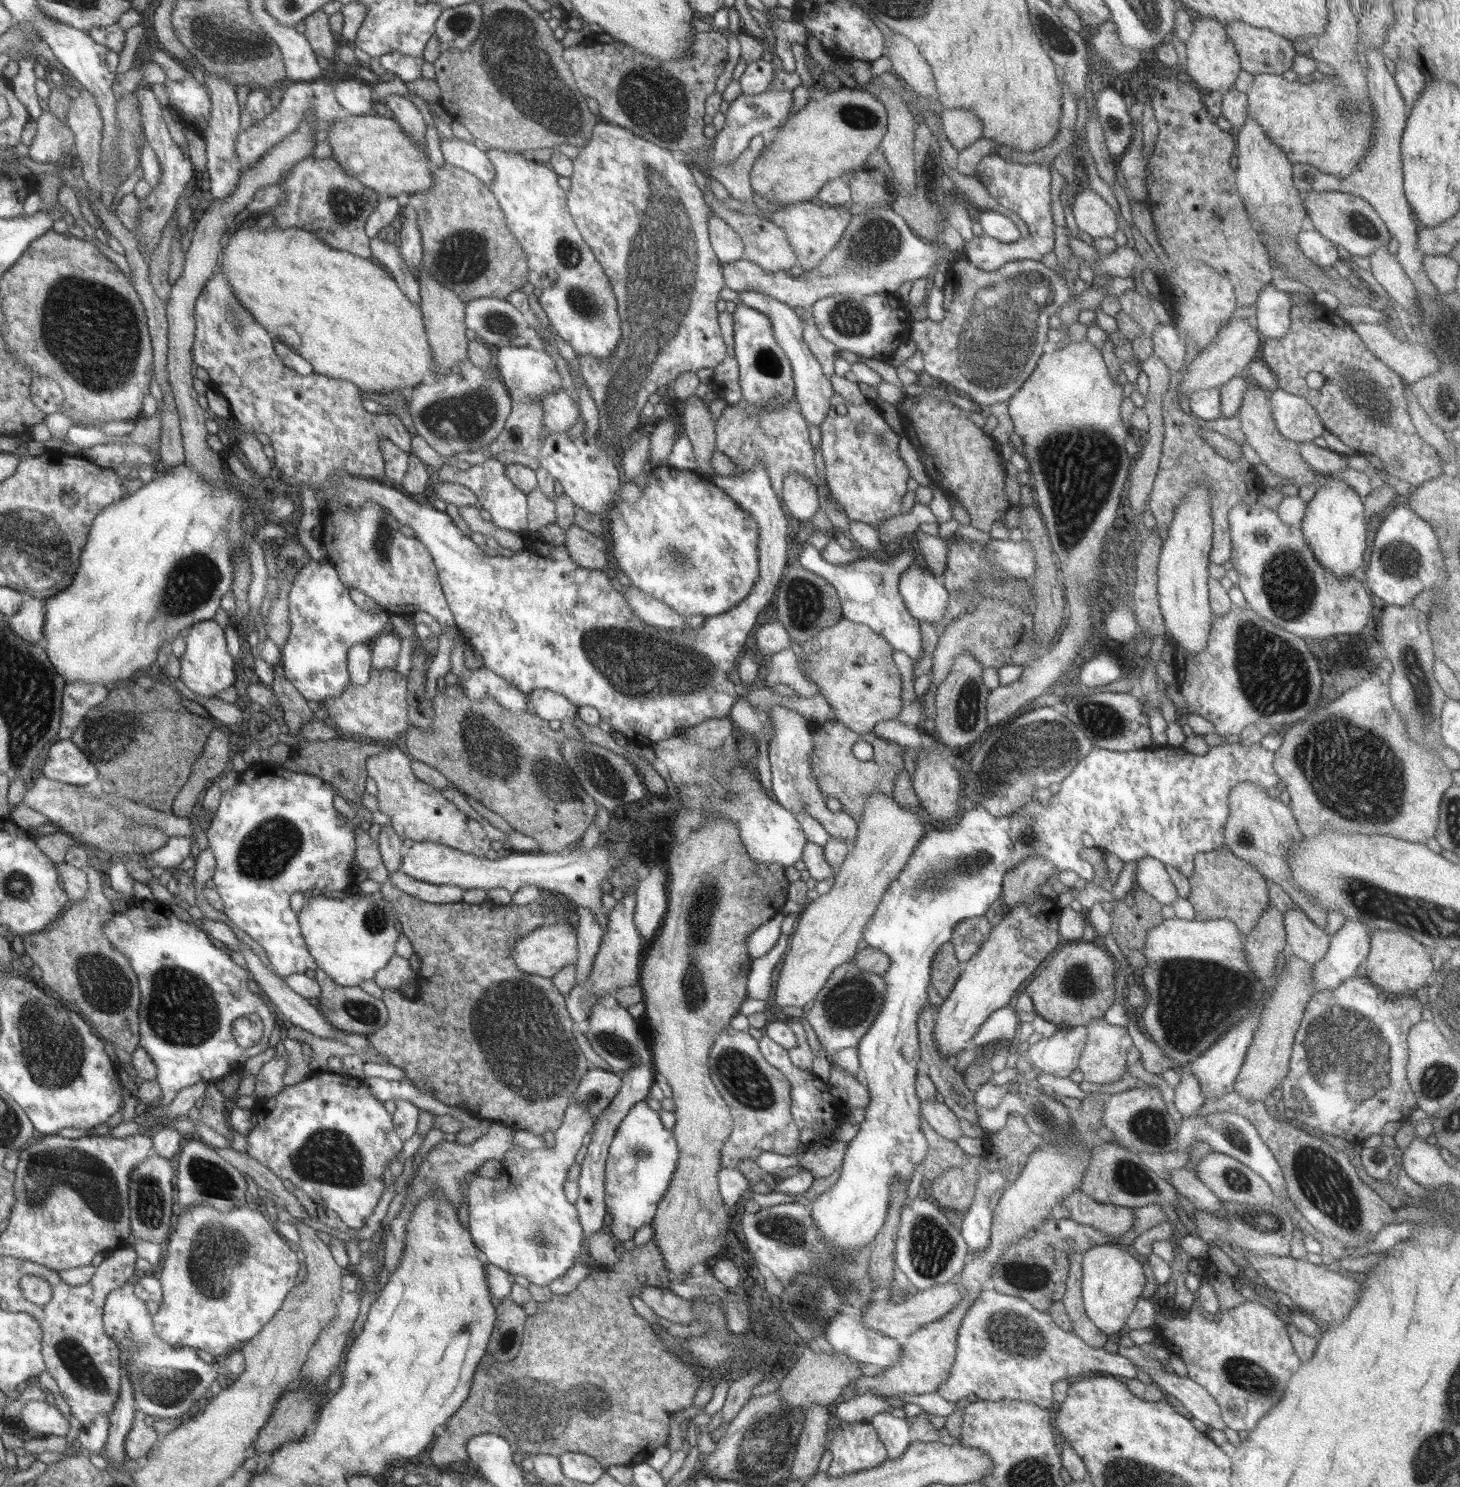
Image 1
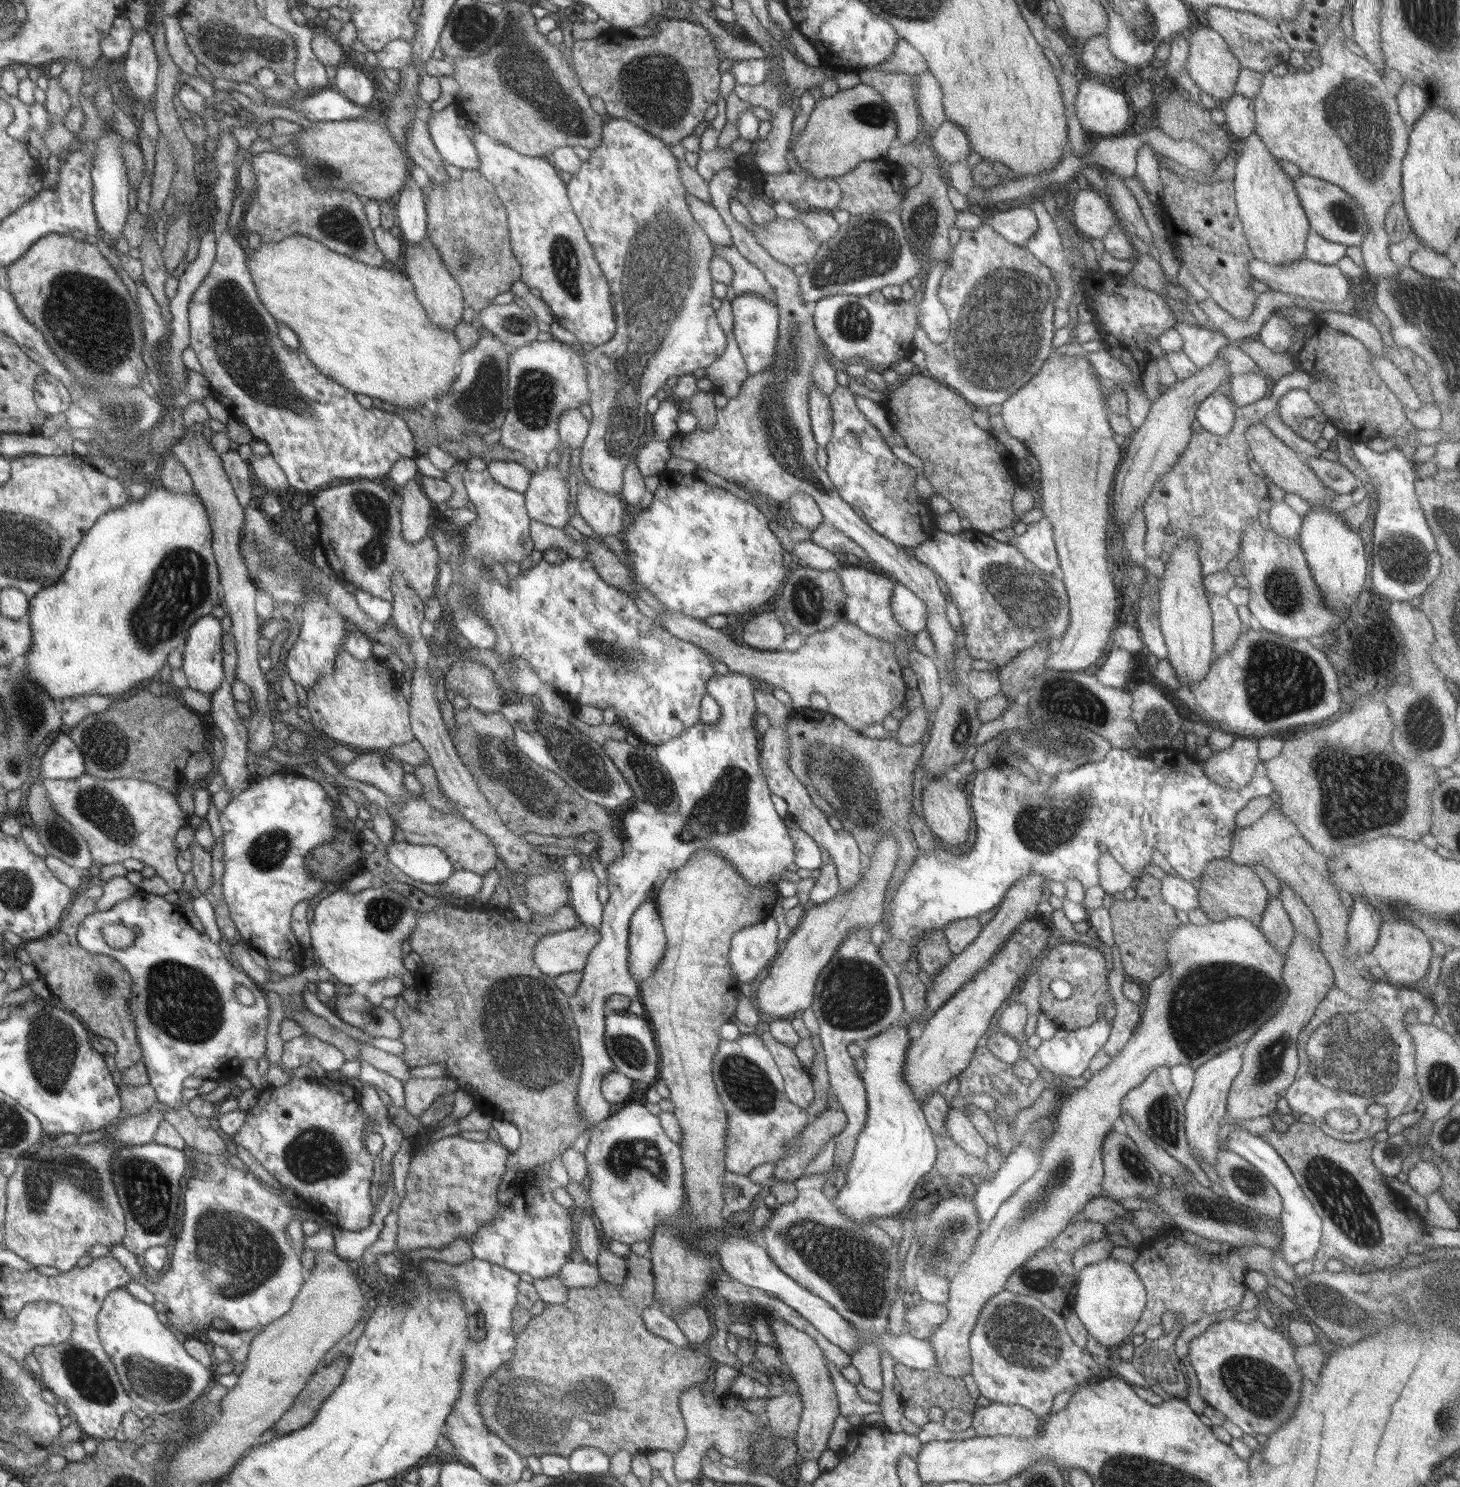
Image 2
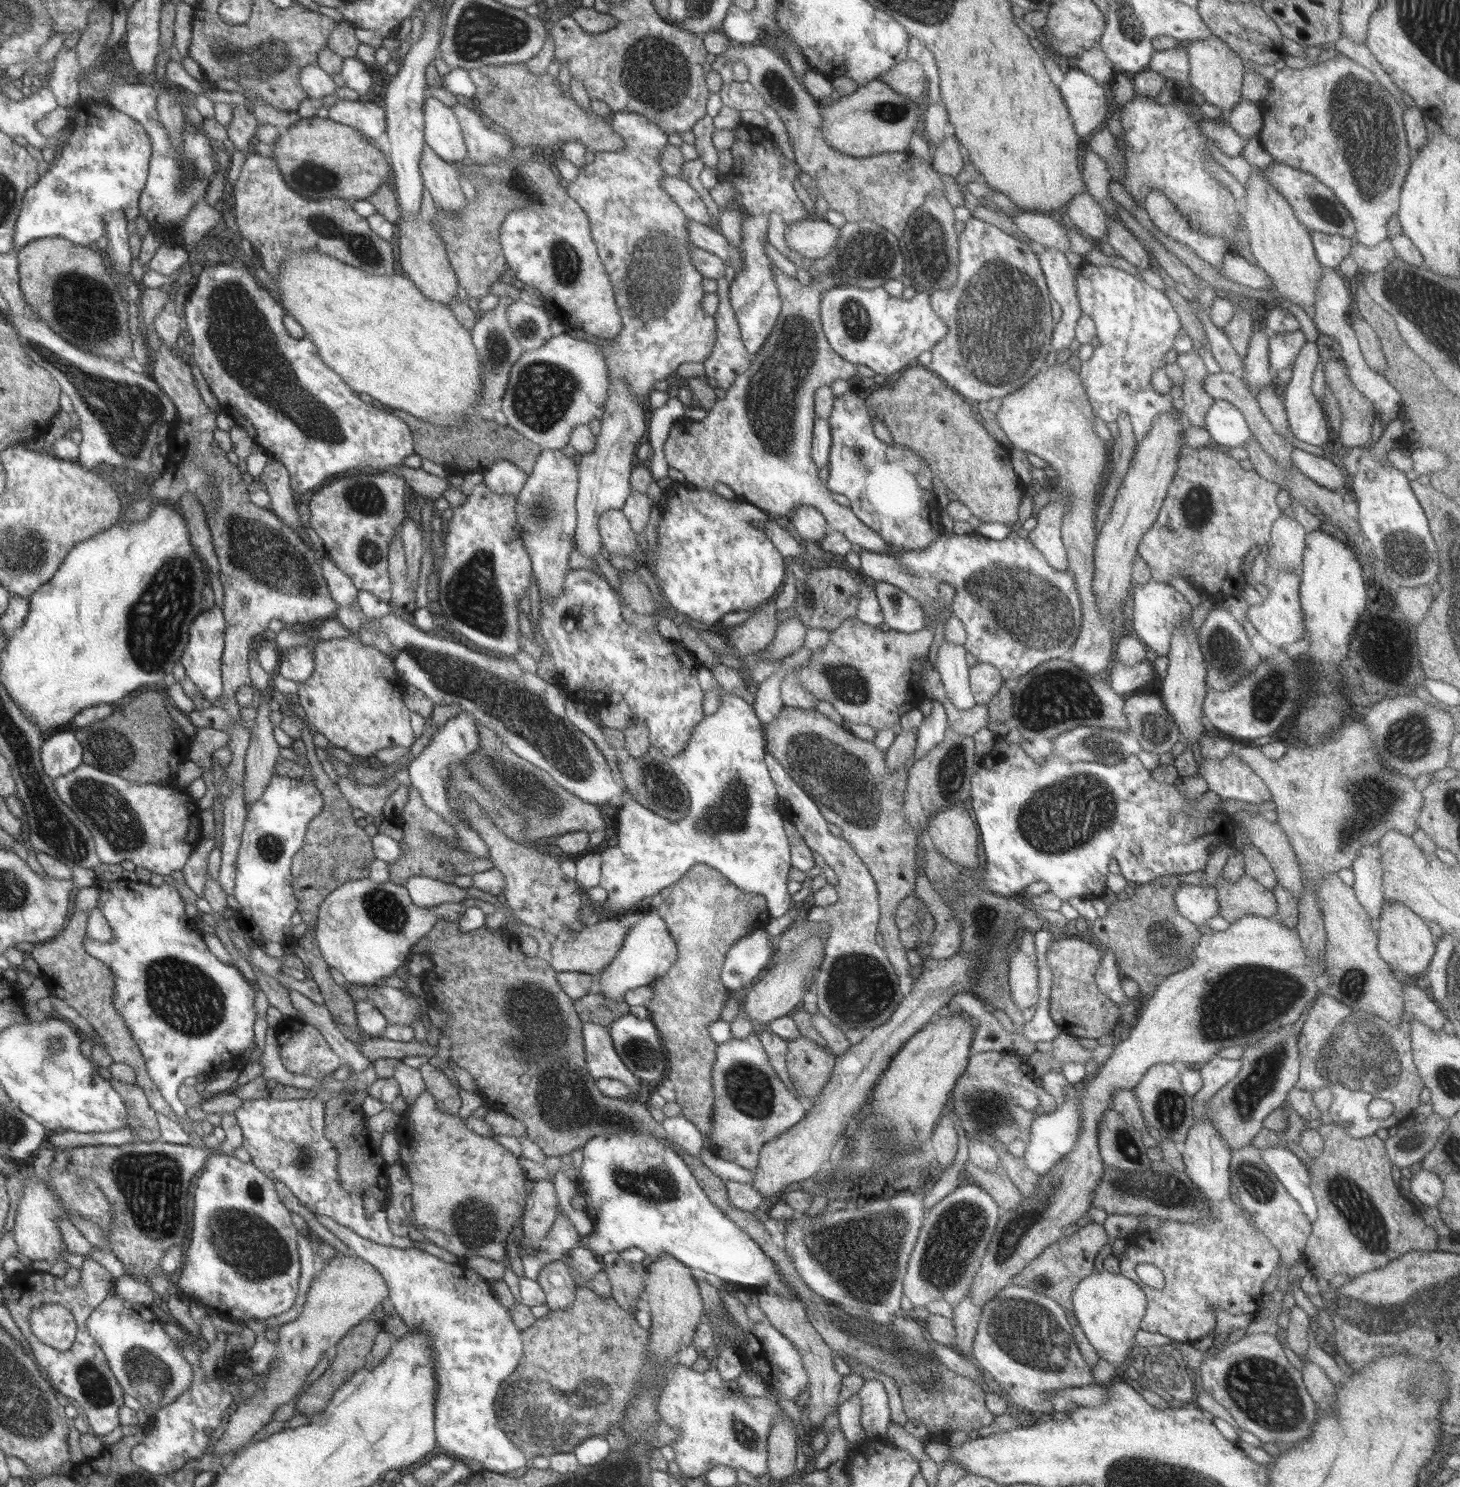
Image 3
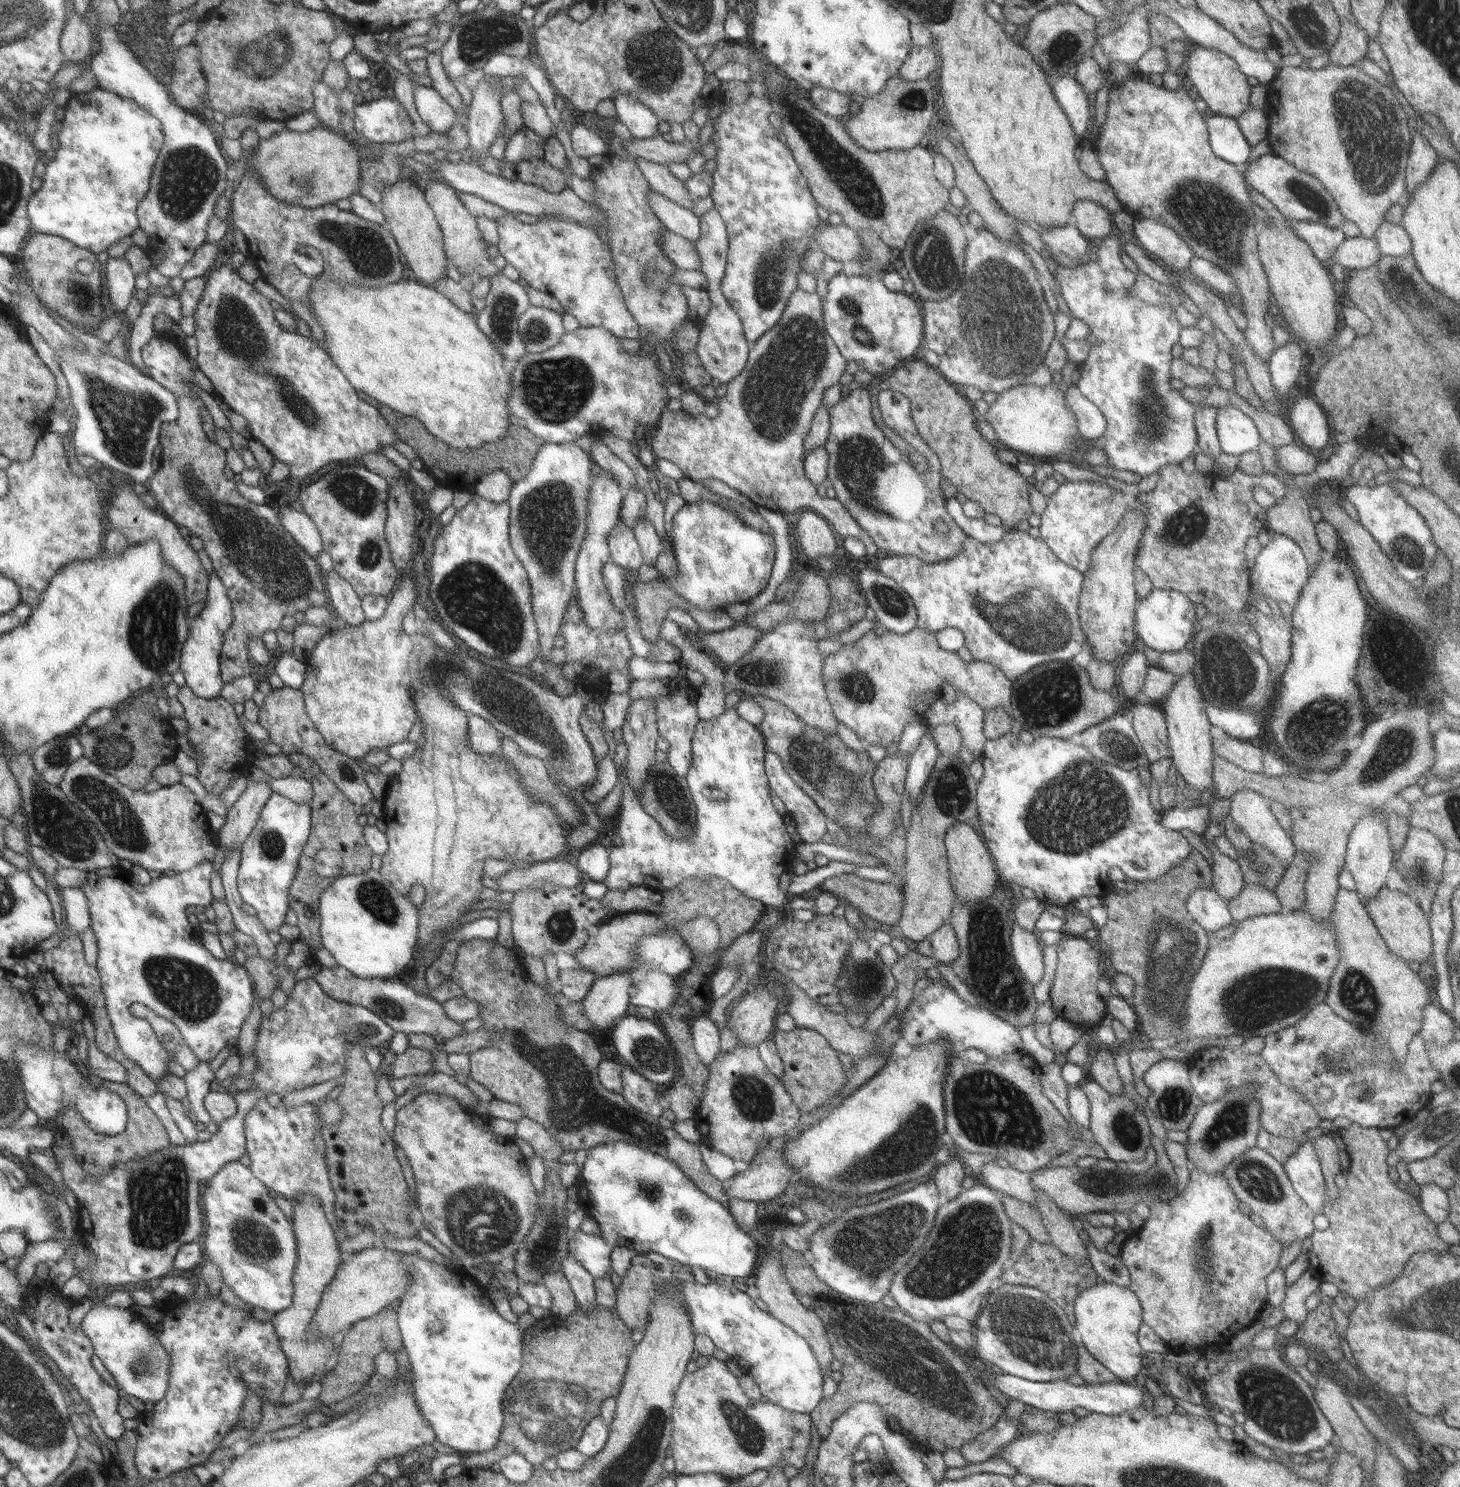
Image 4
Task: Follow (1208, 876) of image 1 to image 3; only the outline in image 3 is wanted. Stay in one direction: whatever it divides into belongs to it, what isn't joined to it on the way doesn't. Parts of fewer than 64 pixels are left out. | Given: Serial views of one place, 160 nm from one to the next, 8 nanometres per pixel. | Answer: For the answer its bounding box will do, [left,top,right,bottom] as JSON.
[1213,874,1278,923]

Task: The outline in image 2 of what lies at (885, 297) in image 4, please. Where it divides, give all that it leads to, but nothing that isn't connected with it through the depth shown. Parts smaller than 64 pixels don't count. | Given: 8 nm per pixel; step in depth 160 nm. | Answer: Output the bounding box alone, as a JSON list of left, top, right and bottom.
[812,262,951,371]

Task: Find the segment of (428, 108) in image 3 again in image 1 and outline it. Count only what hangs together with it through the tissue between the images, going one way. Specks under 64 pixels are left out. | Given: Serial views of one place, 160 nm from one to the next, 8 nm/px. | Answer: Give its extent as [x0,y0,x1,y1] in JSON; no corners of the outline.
[440,136,495,185]

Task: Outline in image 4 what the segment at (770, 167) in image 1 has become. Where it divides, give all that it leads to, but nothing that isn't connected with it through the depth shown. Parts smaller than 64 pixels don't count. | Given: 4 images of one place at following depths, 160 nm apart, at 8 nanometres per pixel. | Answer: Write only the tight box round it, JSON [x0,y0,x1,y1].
[842,75,941,152]

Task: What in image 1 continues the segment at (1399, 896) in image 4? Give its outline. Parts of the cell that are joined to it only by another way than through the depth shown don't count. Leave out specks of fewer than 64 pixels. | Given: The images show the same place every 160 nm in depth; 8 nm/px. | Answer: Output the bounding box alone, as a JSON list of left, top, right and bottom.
[1365,929,1434,994]

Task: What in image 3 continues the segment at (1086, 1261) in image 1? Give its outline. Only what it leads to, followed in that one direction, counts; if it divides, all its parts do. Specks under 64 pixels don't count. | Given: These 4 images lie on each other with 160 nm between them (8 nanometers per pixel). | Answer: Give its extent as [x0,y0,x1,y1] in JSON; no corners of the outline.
[1073,1270,1148,1368]

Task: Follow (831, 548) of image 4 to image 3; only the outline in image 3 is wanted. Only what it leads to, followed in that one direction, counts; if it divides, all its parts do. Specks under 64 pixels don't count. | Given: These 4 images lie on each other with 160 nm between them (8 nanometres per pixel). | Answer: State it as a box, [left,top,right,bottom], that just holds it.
[790,506,830,543]

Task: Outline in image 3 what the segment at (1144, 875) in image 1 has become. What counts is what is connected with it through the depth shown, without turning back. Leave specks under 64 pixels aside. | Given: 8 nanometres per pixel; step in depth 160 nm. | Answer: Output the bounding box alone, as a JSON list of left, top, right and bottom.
[1174,884,1219,926]

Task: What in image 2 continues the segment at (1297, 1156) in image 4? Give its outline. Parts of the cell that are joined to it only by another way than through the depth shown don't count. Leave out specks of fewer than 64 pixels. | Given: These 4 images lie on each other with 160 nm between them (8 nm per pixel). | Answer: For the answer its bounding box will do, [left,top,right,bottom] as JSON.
[1222,1126,1323,1265]

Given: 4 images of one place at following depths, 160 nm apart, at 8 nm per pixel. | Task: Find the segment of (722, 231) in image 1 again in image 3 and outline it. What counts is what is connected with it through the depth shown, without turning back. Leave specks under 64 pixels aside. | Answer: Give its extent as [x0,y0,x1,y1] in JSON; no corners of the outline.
[659,175,718,229]

